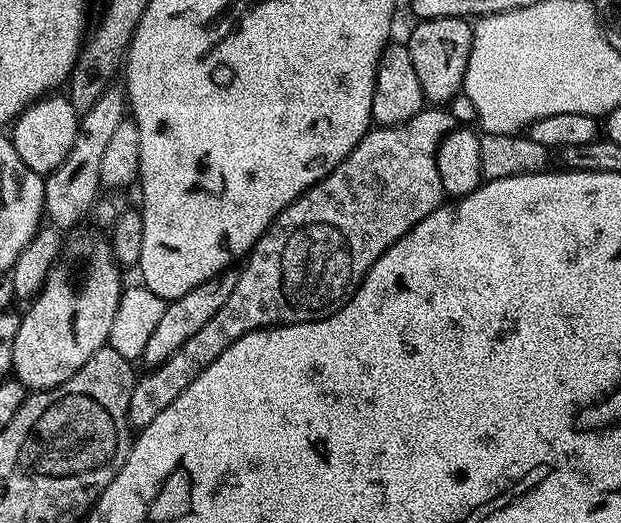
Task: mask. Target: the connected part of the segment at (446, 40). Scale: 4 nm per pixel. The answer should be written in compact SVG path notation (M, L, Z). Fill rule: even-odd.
M446 16L421 20L414 25L411 37L405 40L409 50L409 58L413 58L413 70L417 70L417 78L421 82L423 99L431 106L447 106L456 95L462 93L465 82L466 67L469 65L470 48L473 46L474 34L472 25L462 16Z

